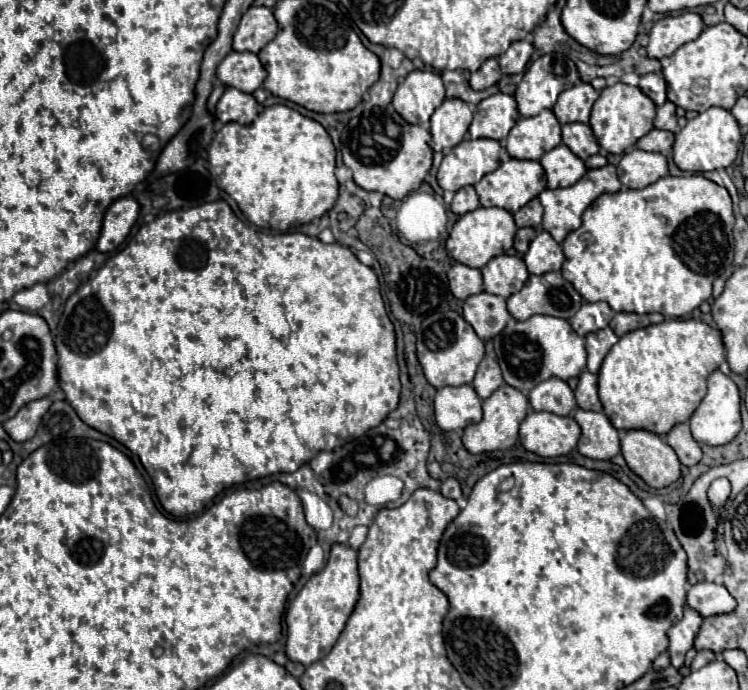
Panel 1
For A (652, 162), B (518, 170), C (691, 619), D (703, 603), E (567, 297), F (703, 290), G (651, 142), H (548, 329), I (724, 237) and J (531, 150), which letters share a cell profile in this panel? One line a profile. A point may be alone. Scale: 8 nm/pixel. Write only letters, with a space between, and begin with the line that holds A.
A
B
C
D
E
F I
G
H
J

